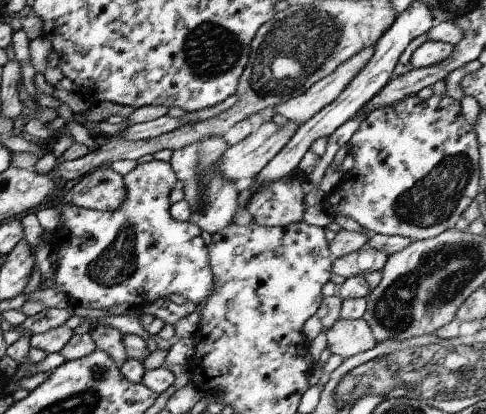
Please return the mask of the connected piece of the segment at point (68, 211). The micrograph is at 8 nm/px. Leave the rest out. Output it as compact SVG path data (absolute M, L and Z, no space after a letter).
M153 159L137 164L122 180L125 198L113 212L83 209L72 205L67 198L57 204L61 210L59 216L63 218L61 232L67 236L63 236L63 246L57 250L53 287L66 294L72 307L84 309L107 309L128 304L139 311L149 310L152 302L168 298L170 294L180 295L195 306L201 304L213 288L213 274L200 229L189 222L174 221L169 215L168 195L178 185L169 162Z

